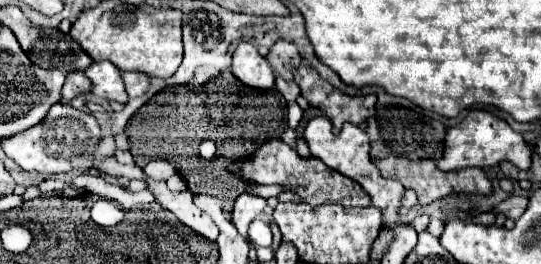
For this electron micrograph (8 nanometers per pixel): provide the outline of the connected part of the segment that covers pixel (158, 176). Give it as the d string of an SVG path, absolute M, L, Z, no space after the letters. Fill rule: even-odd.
M149 162L143 170L147 176L155 180L167 180L169 176L175 174L175 166L171 166L171 162Z

